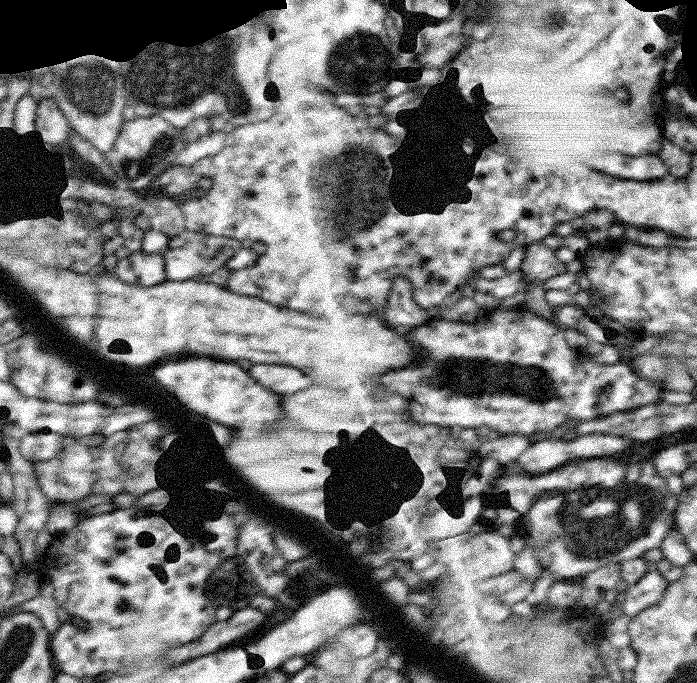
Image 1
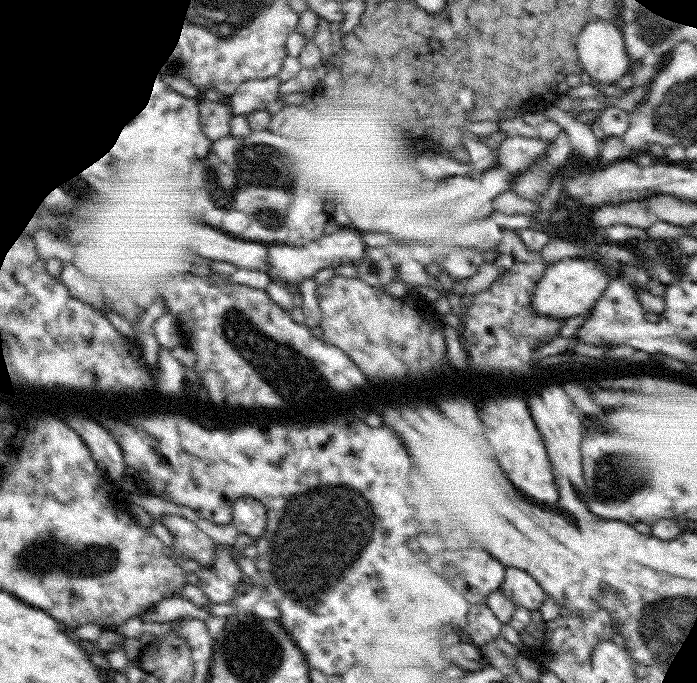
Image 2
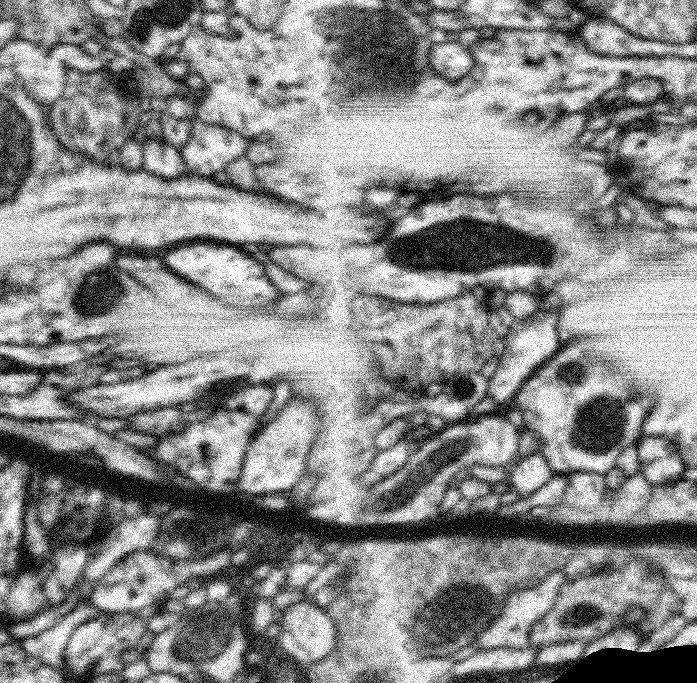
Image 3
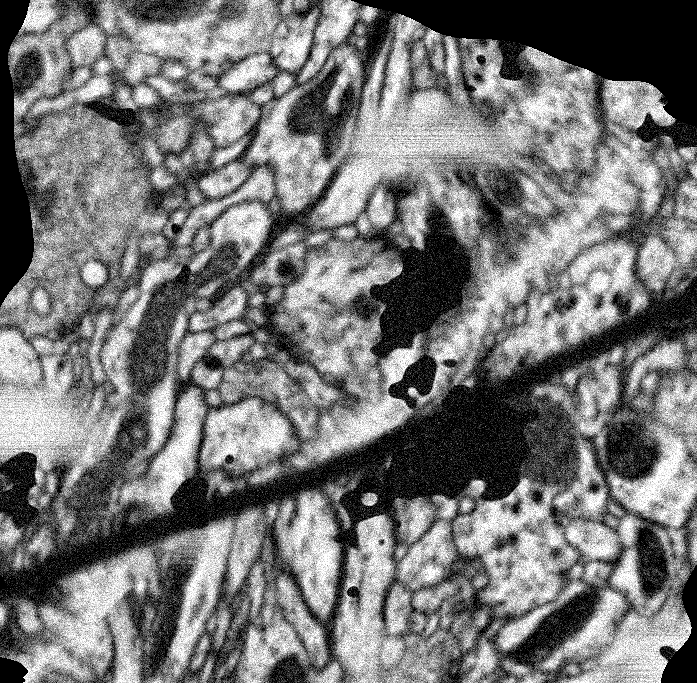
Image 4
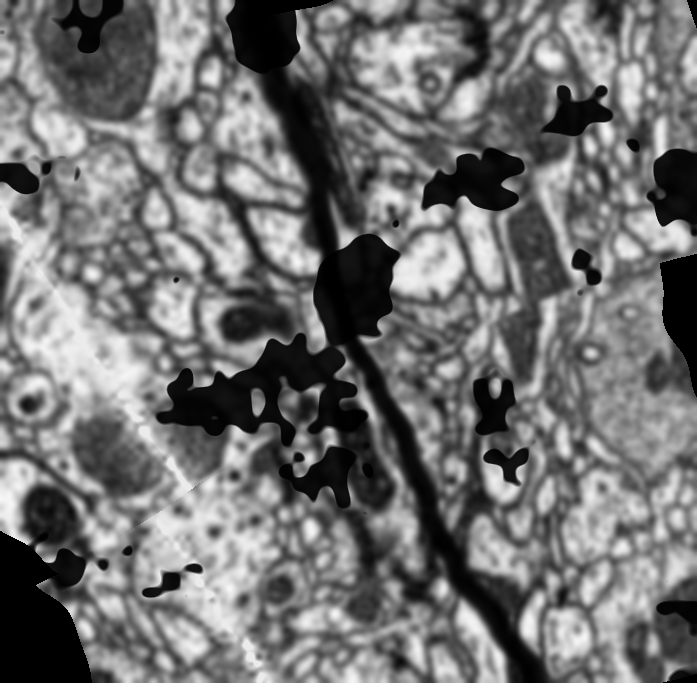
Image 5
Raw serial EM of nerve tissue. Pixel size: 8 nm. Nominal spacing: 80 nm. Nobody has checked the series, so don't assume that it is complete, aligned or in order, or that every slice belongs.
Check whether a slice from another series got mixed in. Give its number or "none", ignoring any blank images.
none

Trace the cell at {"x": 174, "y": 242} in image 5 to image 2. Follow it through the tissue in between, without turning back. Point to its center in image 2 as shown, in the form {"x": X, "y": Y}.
{"x": 519, "y": 587}

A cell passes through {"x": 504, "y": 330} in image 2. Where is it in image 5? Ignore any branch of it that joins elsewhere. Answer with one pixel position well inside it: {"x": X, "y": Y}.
{"x": 436, "y": 317}

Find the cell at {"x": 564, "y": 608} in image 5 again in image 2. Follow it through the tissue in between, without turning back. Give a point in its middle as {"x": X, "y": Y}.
{"x": 214, "y": 117}

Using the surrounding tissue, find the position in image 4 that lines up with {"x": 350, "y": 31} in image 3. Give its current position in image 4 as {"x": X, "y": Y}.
{"x": 553, "y": 453}

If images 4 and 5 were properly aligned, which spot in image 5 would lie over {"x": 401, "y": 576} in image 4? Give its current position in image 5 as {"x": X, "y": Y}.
{"x": 184, "y": 275}

